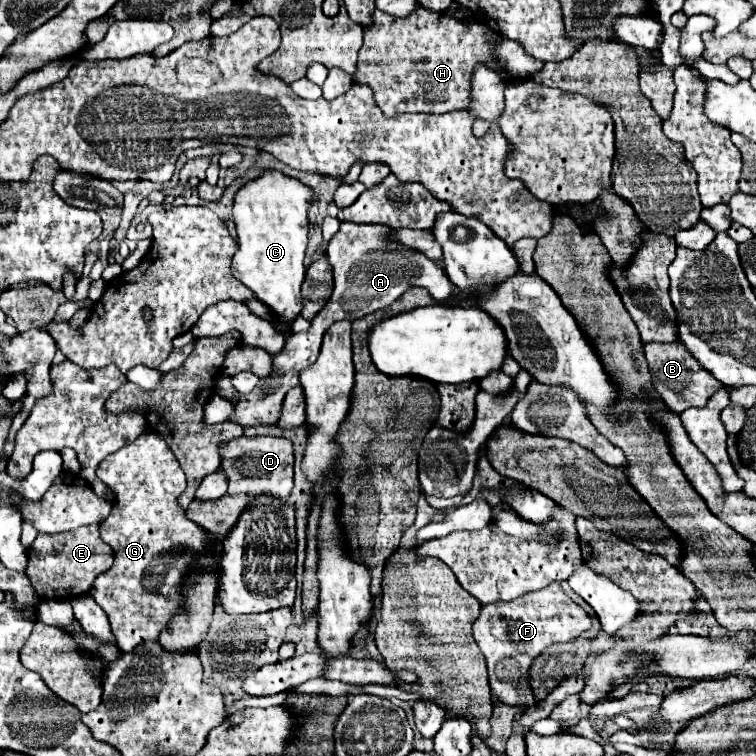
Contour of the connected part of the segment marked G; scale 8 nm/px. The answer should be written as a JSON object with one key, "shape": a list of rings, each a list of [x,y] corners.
{"shape":[[[146,430],[134,446],[124,446],[104,458],[96,468],[96,476],[116,494],[110,516],[100,524],[102,540],[114,550],[114,566],[96,578],[90,596],[108,614],[120,650],[132,650],[140,642],[158,640],[168,614],[180,602],[176,586],[180,586],[180,578],[188,570],[188,558],[210,536],[194,522],[188,522],[178,506],[186,476],[158,432]]]}

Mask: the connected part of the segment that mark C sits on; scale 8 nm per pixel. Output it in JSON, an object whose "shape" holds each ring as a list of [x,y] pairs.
{"shape":[[[266,170],[258,180],[246,182],[234,202],[234,222],[236,222],[236,232],[238,232],[238,252],[232,258],[232,274],[248,286],[254,296],[270,308],[272,318],[276,320],[274,328],[280,334],[288,334],[292,328],[292,322],[296,316],[302,312],[302,296],[300,296],[300,286],[304,282],[304,252],[308,244],[308,208],[312,204],[312,190],[304,186],[300,180],[284,176],[282,172],[276,170]]]}

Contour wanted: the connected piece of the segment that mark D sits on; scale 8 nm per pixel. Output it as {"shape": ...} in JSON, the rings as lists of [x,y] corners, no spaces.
{"shape":[[[242,436],[220,446],[222,468],[228,474],[228,494],[248,494],[254,496],[260,490],[276,494],[278,498],[288,498],[294,486],[294,446],[286,438],[272,436]]]}

